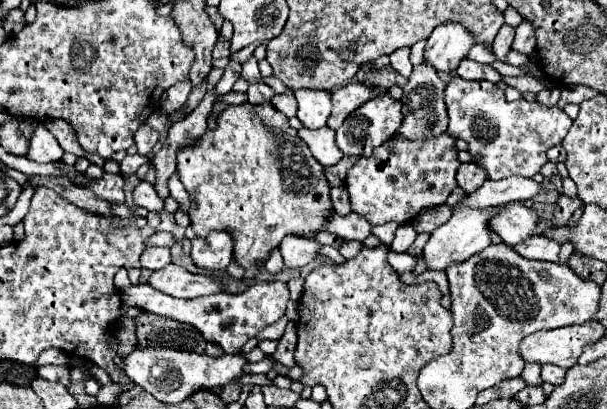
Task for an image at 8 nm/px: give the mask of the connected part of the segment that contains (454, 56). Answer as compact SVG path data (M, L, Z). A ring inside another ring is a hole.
M446 23L436 27L428 37L424 59L438 71L448 73L460 65L474 45L474 35L462 23Z

